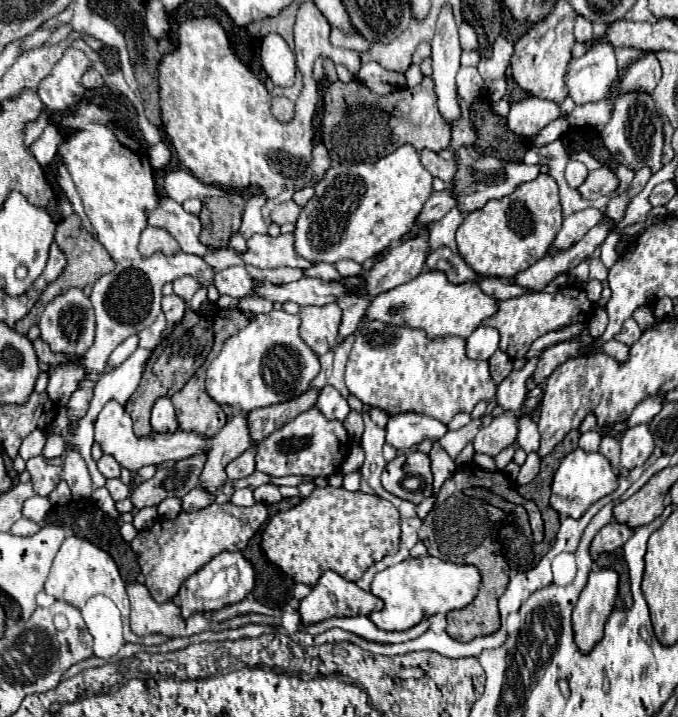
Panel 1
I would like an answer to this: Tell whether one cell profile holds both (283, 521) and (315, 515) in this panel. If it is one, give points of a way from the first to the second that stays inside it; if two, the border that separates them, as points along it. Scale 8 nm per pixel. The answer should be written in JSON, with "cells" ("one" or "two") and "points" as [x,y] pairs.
{"cells":"one","points":[[299,515]]}

